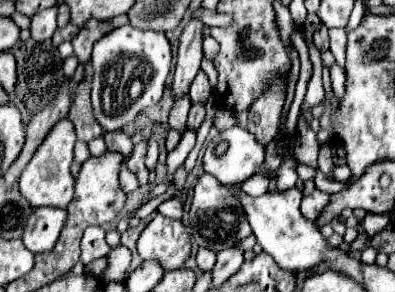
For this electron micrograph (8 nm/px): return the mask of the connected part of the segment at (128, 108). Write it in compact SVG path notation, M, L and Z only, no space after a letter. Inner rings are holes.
M121 26L99 38L91 54L93 80L91 80L91 104L93 116L105 132L121 130L141 110L159 102L165 80L171 66L171 46L163 32L137 30L133 26ZM133 78L143 80L143 92L137 98L129 98L129 84Z

